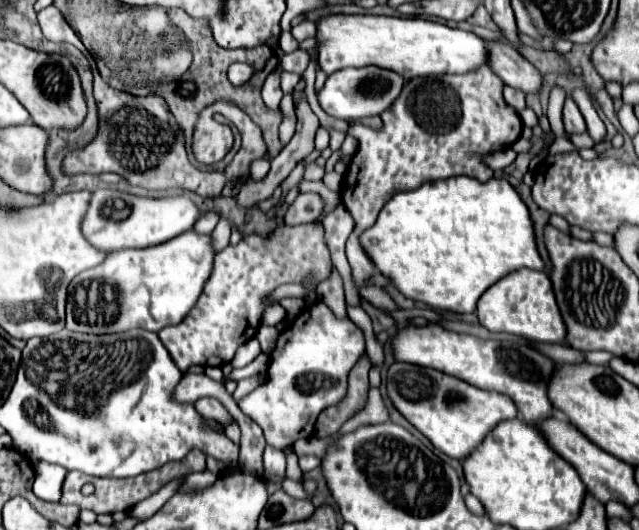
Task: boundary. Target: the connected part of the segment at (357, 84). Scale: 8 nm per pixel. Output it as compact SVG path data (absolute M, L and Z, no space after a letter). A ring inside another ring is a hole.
M363 66L363 68L343 68L335 74L331 74L319 92L319 104L321 108L339 120L357 120L357 118L369 118L379 116L383 110L387 110L401 94L405 80L385 68L379 66Z

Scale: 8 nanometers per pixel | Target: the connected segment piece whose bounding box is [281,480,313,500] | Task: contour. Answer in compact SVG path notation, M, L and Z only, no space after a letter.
M285 480L283 484L281 484L281 488L285 488L293 498L301 498L301 500L311 500L313 496L309 496L305 490L303 490L303 486L301 486L301 482L293 482L293 480Z

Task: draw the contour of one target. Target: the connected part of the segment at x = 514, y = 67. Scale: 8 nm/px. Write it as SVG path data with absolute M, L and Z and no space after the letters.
M487 42L491 56L491 70L511 88L525 94L541 94L543 74L523 58L515 48L501 42Z

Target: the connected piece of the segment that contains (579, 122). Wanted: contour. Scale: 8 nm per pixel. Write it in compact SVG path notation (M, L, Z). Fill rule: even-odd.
M567 98L565 100L565 106L563 106L563 122L565 122L565 130L569 134L573 132L585 132L585 120L575 104L573 98Z

